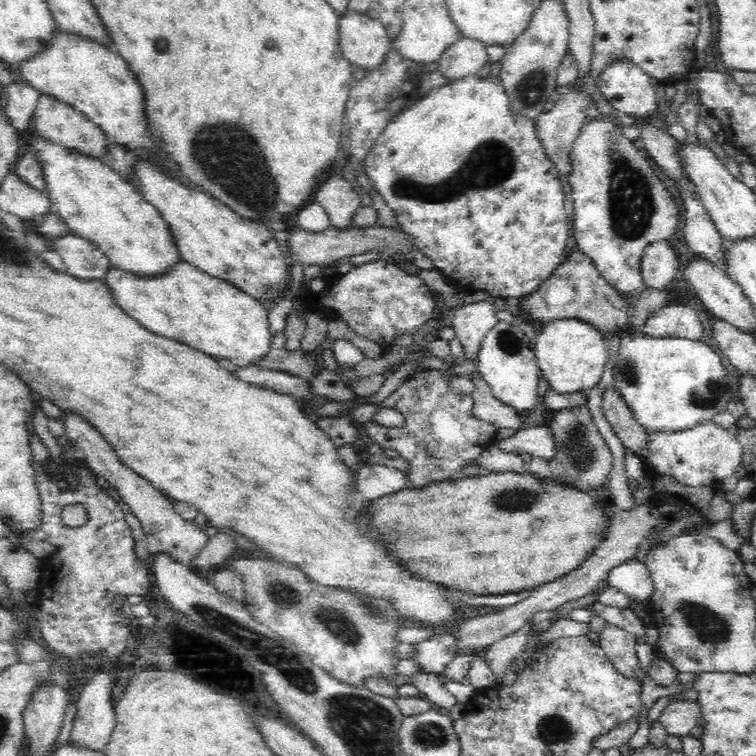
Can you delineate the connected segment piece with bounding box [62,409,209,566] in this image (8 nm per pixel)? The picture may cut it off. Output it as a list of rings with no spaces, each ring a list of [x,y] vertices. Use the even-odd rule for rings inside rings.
[[[64,409],[62,421],[65,426],[65,434],[68,436],[74,451],[96,473],[102,483],[116,488],[122,498],[122,505],[142,523],[145,533],[144,539],[150,554],[168,553],[179,564],[190,566],[196,560],[196,556],[204,550],[203,548],[209,539],[205,532],[204,523],[182,519],[174,511],[168,496],[154,488],[148,479],[142,478],[132,468],[124,465],[120,461],[120,455],[116,454],[112,445],[104,439],[104,435],[82,415],[76,415],[76,413]]]

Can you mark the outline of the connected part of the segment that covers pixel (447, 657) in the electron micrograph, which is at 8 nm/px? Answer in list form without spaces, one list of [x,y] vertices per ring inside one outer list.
[[[456,630],[434,635],[430,640],[415,644],[416,651],[412,656],[413,662],[419,666],[422,673],[440,674],[448,663],[455,657]]]

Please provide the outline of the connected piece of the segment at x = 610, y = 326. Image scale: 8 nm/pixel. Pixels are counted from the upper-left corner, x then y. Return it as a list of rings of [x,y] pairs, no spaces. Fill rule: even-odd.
[[[577,250],[565,263],[556,267],[552,276],[539,286],[536,293],[524,298],[521,307],[525,313],[521,316],[528,322],[545,324],[554,319],[578,318],[596,326],[596,329],[604,334],[613,330],[617,331],[617,334],[630,331],[642,334],[644,323],[652,316],[650,312],[668,306],[671,296],[665,290],[656,291],[645,286],[641,298],[638,301],[630,301],[608,284],[592,262],[592,258]]]

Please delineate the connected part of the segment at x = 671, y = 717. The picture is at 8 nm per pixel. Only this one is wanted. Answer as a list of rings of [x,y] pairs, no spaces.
[[[698,699],[671,702],[659,716],[660,723],[664,725],[666,733],[683,737],[690,735],[698,720],[702,717],[702,709]]]

